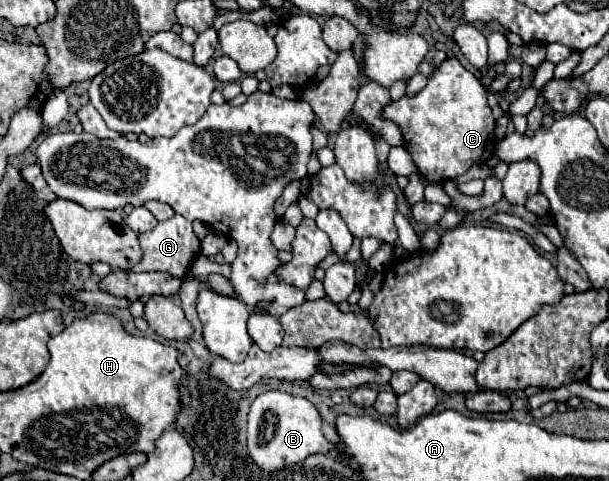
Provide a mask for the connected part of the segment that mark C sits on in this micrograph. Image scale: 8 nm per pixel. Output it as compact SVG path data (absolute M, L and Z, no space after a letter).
M455 57L445 59L419 93L387 103L381 109L381 117L401 129L405 149L429 183L455 179L469 171L471 165L483 165L495 155L495 117L487 103L487 91Z

